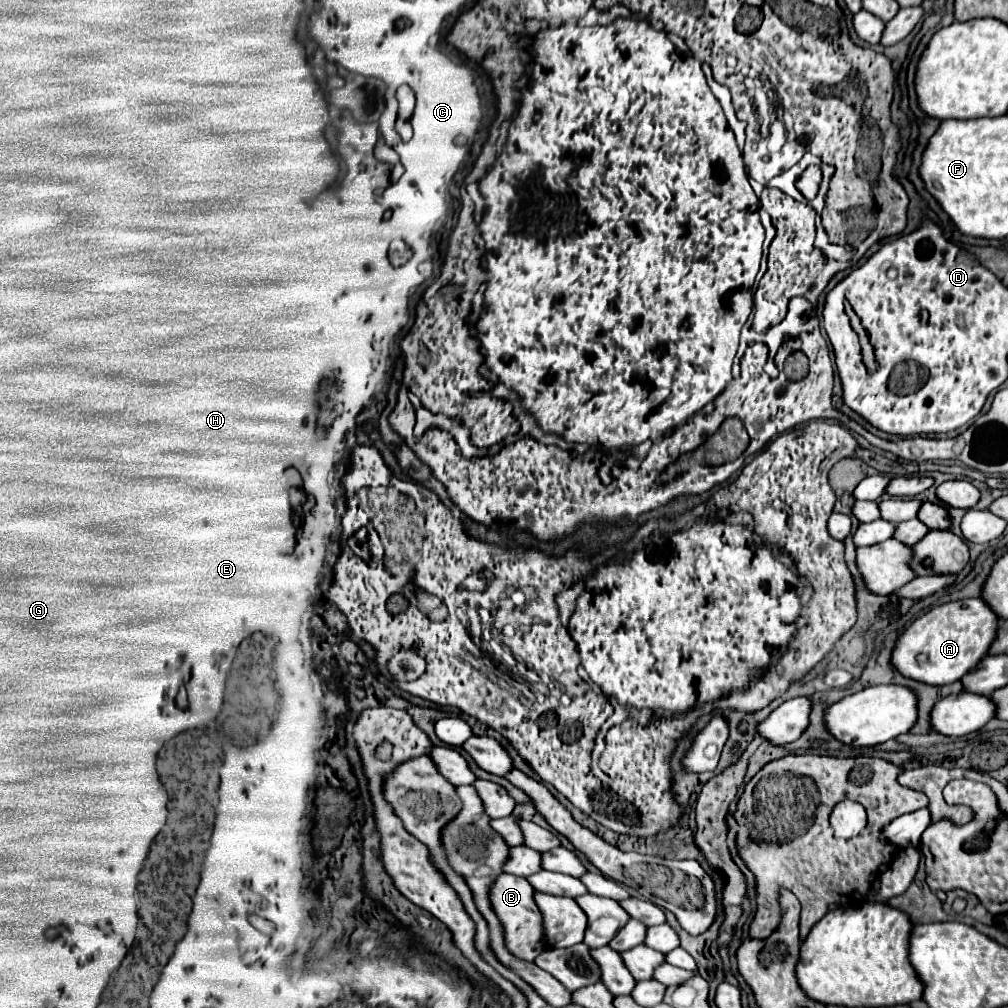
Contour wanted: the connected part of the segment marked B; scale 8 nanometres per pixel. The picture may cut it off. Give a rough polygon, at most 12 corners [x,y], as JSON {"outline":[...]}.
{"outline":[[523,877],[491,883],[491,909],[507,951],[533,961],[545,947],[533,887]]}

